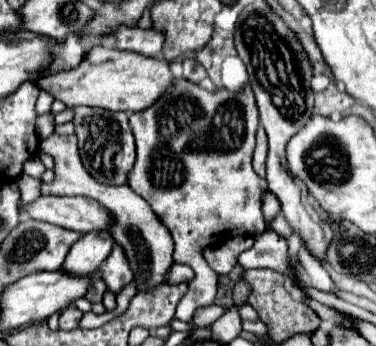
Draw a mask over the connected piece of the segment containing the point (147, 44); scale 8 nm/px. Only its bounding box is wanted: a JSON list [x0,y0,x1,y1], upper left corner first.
[113,26,163,58]

